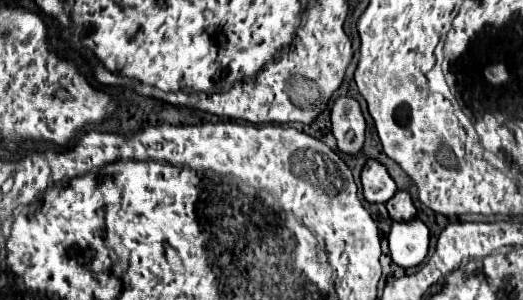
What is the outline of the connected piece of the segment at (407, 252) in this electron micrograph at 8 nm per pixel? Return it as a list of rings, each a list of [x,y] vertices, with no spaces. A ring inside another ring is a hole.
[[[413,217],[411,221],[395,221],[387,239],[391,259],[405,269],[419,265],[429,249],[429,229],[419,217]]]

